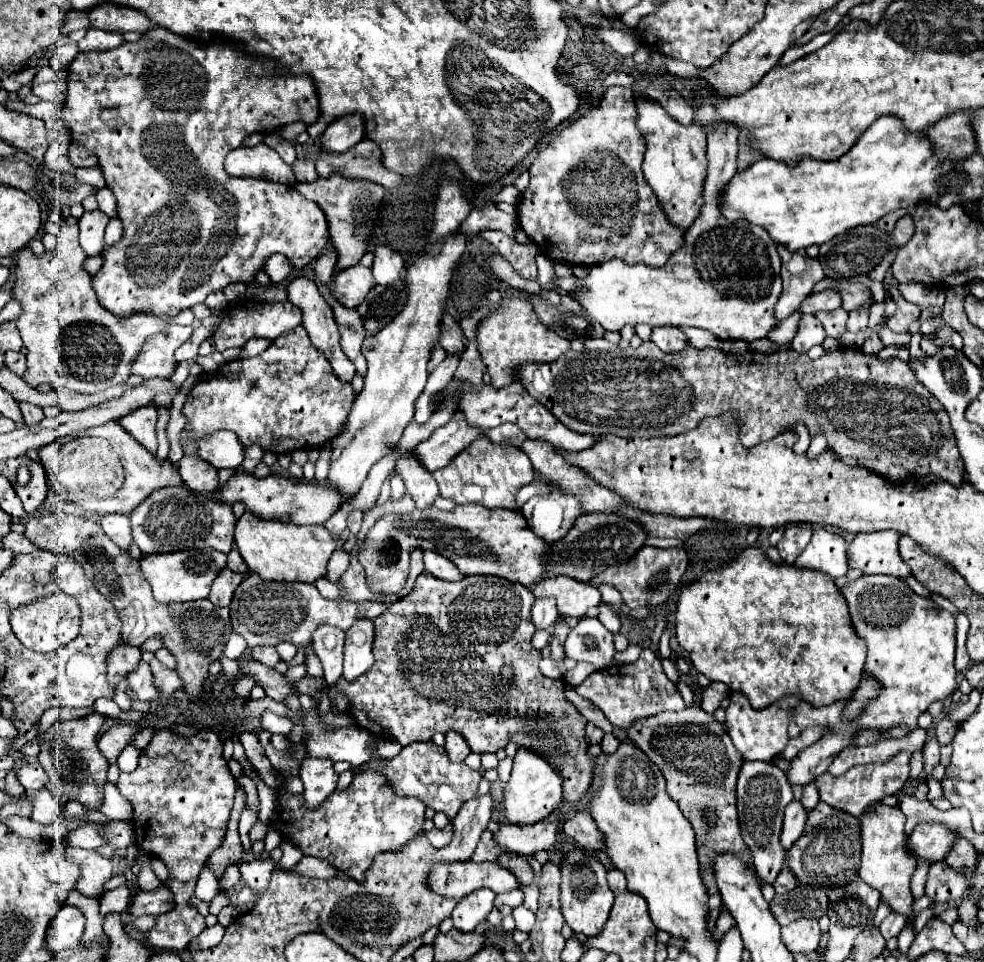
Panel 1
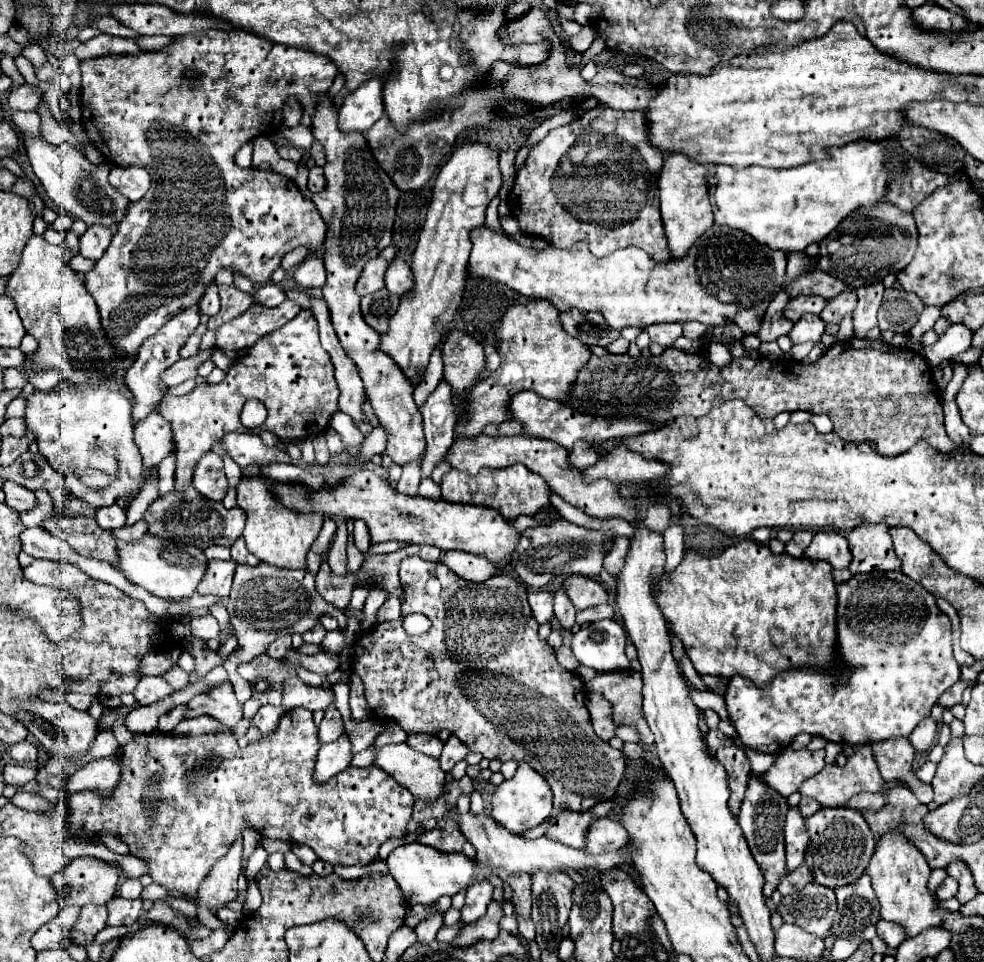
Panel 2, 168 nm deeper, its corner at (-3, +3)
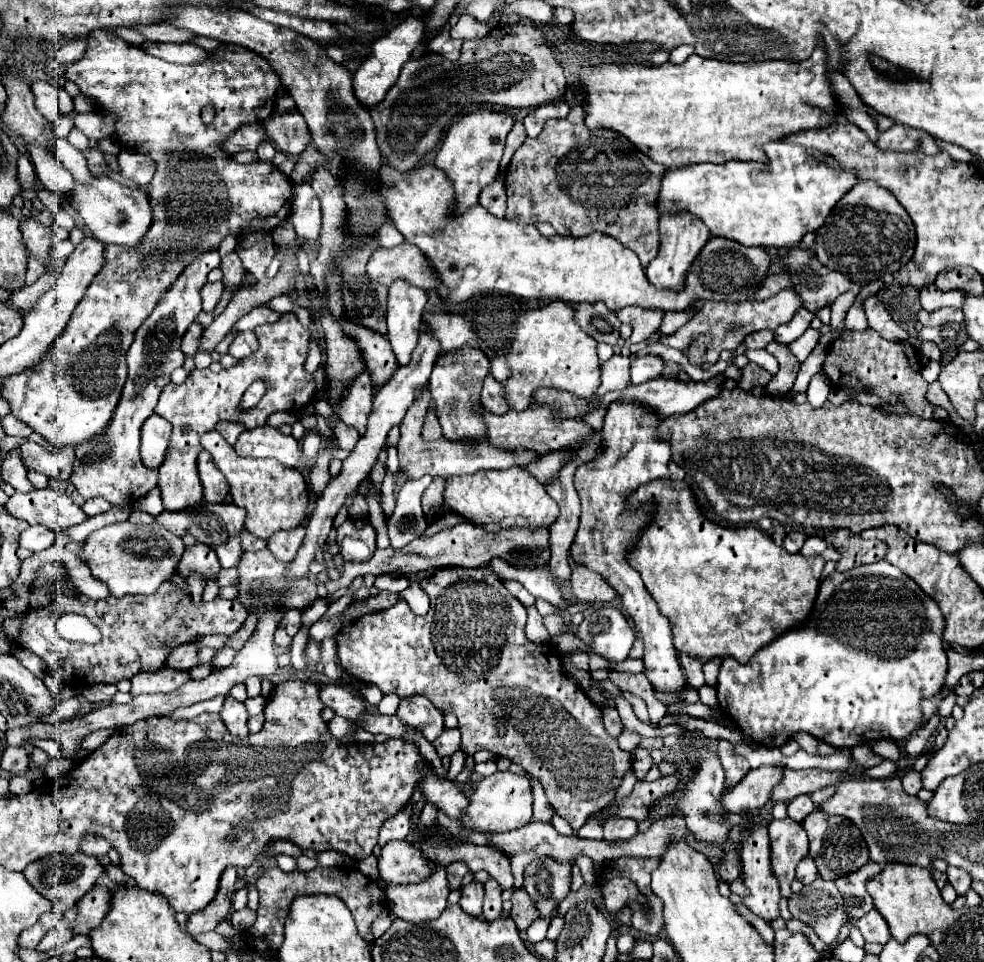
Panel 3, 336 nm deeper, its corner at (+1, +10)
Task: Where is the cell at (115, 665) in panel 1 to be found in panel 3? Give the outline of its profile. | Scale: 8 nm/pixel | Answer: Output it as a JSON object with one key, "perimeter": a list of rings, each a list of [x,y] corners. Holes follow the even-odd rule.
{"perimeter":[[[194,644],[178,646],[170,652],[166,666],[174,670],[190,670],[192,666],[198,666],[198,648]]]}

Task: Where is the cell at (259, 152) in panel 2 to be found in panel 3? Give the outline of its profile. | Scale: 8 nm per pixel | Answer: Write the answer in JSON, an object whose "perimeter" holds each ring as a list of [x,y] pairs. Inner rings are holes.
{"perimeter":[[[248,124],[238,128],[228,142],[224,142],[224,150],[228,154],[236,154],[240,150],[256,150],[258,144],[266,138],[266,130],[260,124]]]}

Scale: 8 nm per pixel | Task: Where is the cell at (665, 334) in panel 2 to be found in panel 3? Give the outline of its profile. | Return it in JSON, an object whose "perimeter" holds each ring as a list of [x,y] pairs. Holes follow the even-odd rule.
{"perimeter":[[[626,306],[616,312],[622,324],[632,326],[632,336],[630,342],[642,342],[650,338],[662,324],[662,312],[658,310],[642,310],[640,306]]]}

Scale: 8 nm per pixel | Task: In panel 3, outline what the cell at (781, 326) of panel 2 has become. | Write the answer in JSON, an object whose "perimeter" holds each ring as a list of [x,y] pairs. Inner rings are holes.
{"perimeter":[[[758,330],[746,338],[746,344],[748,344],[748,348],[766,348],[766,344],[772,340],[774,340],[772,330]]]}

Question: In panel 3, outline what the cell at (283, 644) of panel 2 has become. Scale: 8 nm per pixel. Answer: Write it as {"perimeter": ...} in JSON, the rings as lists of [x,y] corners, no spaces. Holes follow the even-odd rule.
{"perimeter":[[[290,610],[290,614],[284,614],[284,620],[278,624],[280,628],[284,628],[288,632],[288,636],[294,636],[298,630],[300,630],[300,616],[298,610]]]}

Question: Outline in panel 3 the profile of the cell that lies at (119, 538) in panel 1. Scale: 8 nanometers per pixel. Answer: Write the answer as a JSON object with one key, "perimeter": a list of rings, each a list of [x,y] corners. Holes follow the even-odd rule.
{"perimeter":[[[94,498],[94,500],[88,500],[82,510],[86,516],[96,516],[96,514],[102,514],[102,512],[108,512],[112,506],[110,502],[106,502],[104,498]]]}

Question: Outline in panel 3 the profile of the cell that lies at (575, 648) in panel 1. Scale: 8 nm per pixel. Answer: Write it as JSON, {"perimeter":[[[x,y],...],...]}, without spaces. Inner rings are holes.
{"perimeter":[[[598,608],[584,616],[576,636],[598,656],[616,664],[628,658],[634,630],[616,608]]]}

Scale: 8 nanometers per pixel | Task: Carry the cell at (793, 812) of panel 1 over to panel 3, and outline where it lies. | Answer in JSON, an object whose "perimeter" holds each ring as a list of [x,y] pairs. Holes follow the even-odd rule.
{"perimeter":[[[792,818],[772,820],[768,826],[772,844],[772,870],[778,876],[782,896],[790,898],[796,864],[808,856],[808,834]]]}

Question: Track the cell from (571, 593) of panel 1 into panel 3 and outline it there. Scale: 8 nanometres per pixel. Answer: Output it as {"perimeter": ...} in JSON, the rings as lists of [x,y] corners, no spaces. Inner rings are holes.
{"perimeter":[[[576,566],[572,570],[570,584],[578,602],[612,602],[616,598],[616,592],[606,584],[606,580],[586,566]]]}

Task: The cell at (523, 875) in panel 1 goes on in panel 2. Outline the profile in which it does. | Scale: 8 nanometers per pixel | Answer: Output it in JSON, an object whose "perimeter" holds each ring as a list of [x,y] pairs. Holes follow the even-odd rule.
{"perimeter":[[[518,875],[516,879],[508,879],[508,883],[512,881],[514,885],[514,895],[512,895],[512,903],[514,903],[514,913],[518,917],[528,917],[530,915],[530,901],[532,901],[532,893],[530,893],[530,875]]]}

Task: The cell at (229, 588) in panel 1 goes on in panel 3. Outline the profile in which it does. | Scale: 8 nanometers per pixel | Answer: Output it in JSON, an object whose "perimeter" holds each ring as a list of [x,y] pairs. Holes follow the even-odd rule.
{"perimeter":[[[196,544],[186,548],[186,554],[182,556],[182,566],[178,566],[178,574],[186,578],[190,572],[200,572],[204,578],[220,572],[218,556],[214,554],[214,550],[210,550],[210,546]]]}

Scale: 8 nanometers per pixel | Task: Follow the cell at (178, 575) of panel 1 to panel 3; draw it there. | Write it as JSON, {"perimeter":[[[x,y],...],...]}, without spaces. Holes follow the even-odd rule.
{"perimeter":[[[118,522],[104,526],[86,538],[84,558],[92,576],[106,584],[112,594],[122,598],[126,594],[154,594],[162,582],[168,582],[174,576],[184,550],[182,538],[170,534],[164,526],[158,526],[158,522]]]}

